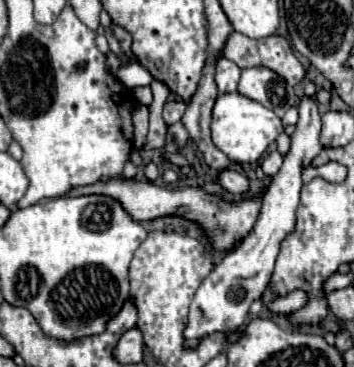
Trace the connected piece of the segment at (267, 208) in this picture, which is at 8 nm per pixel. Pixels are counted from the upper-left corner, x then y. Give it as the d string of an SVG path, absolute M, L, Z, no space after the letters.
M305 97L299 103L299 121L295 133L291 135L291 149L285 155L279 173L271 177L253 231L249 233L249 237L243 239L243 243L235 251L223 257L223 261L205 277L205 281L199 285L193 297L189 309L189 323L183 333L187 349L195 349L199 341L207 335L219 331L231 333L245 323L249 315L249 305L257 301L269 285L283 237L295 227L295 209L299 205L299 191L303 185L301 169L307 167L313 161L313 157L319 155L319 151L321 151L321 115L317 111L317 101Z

